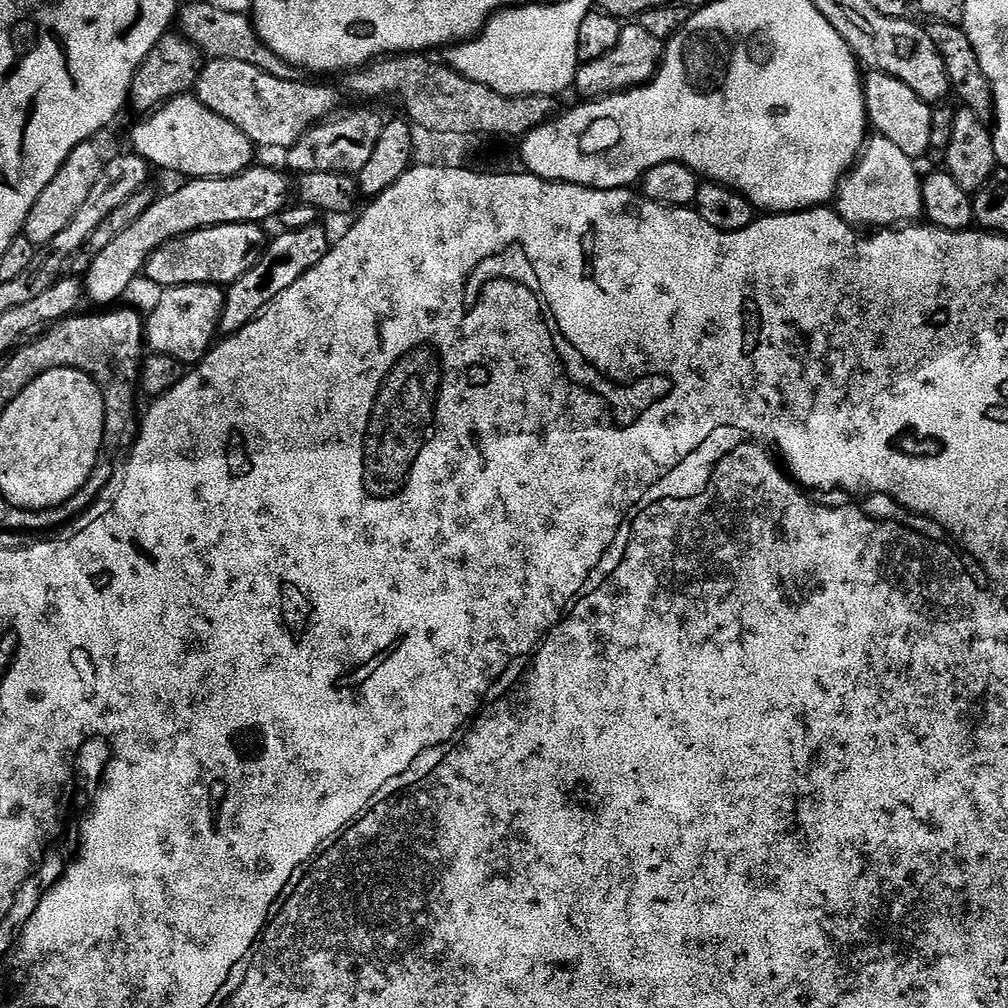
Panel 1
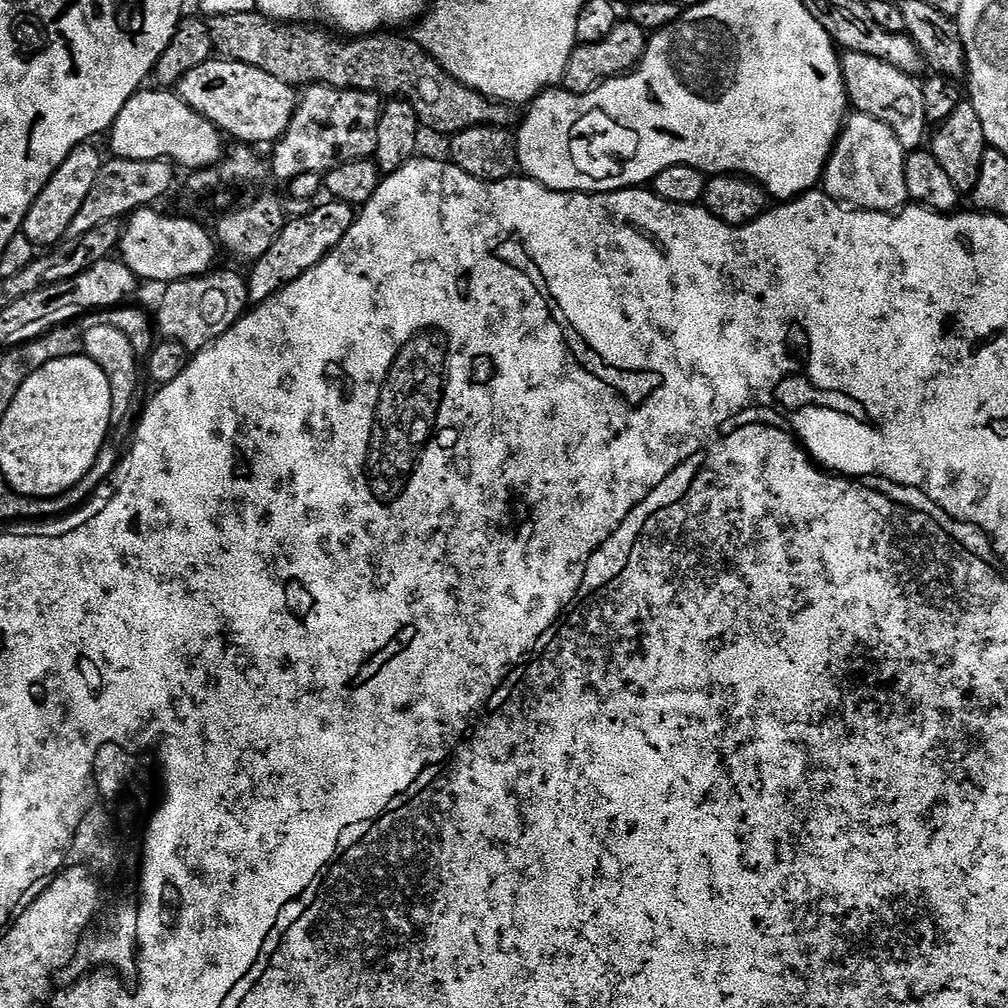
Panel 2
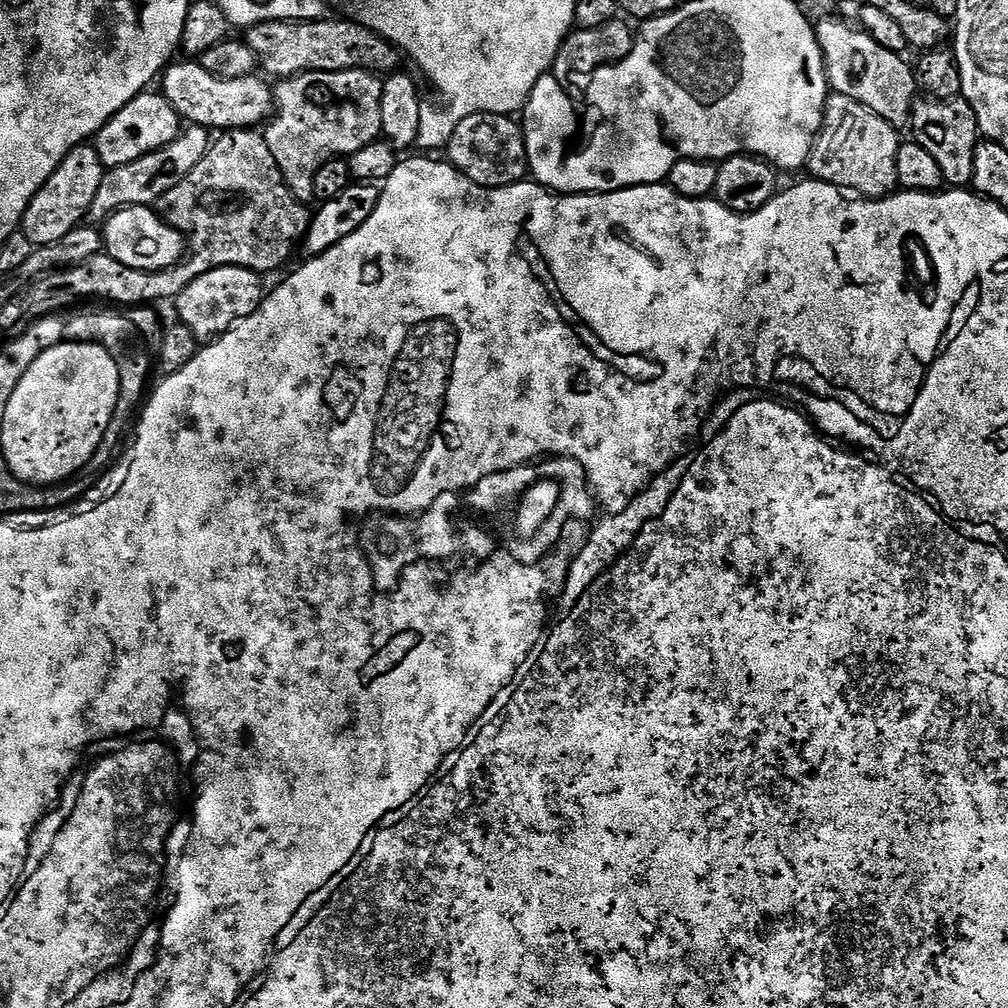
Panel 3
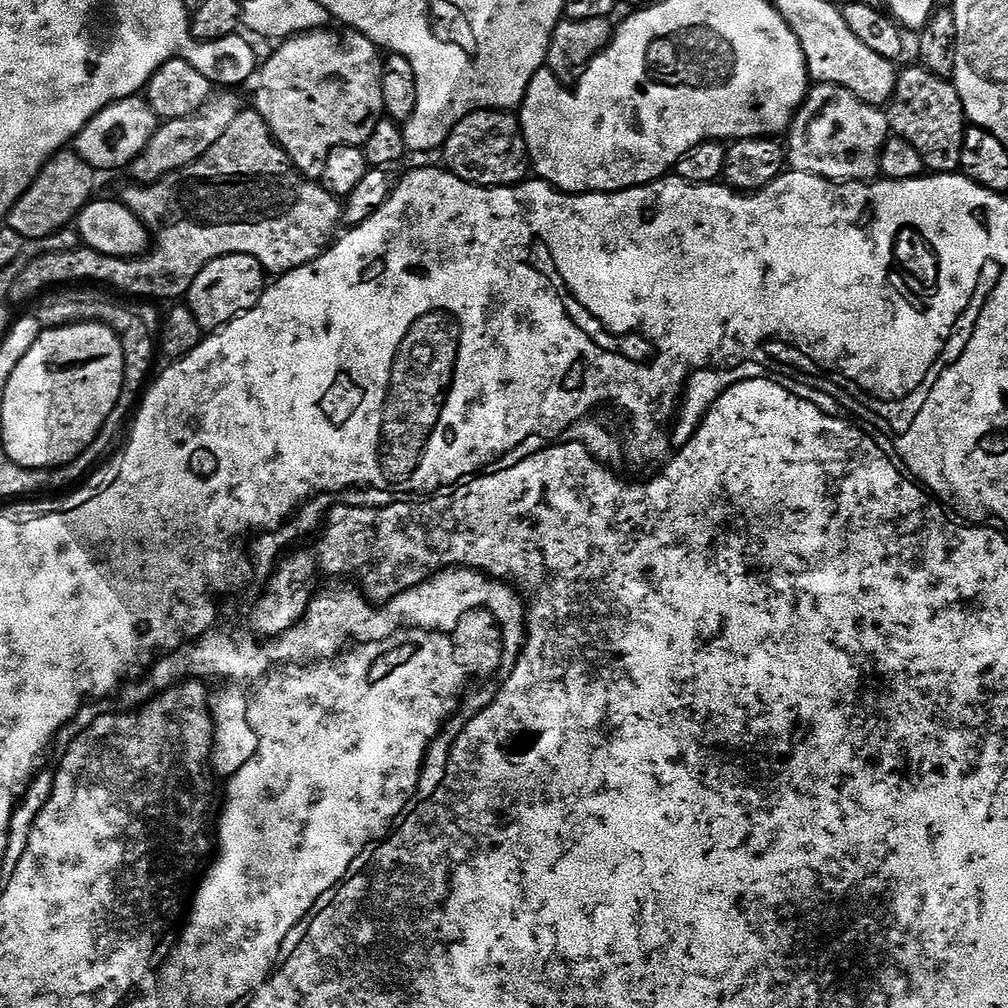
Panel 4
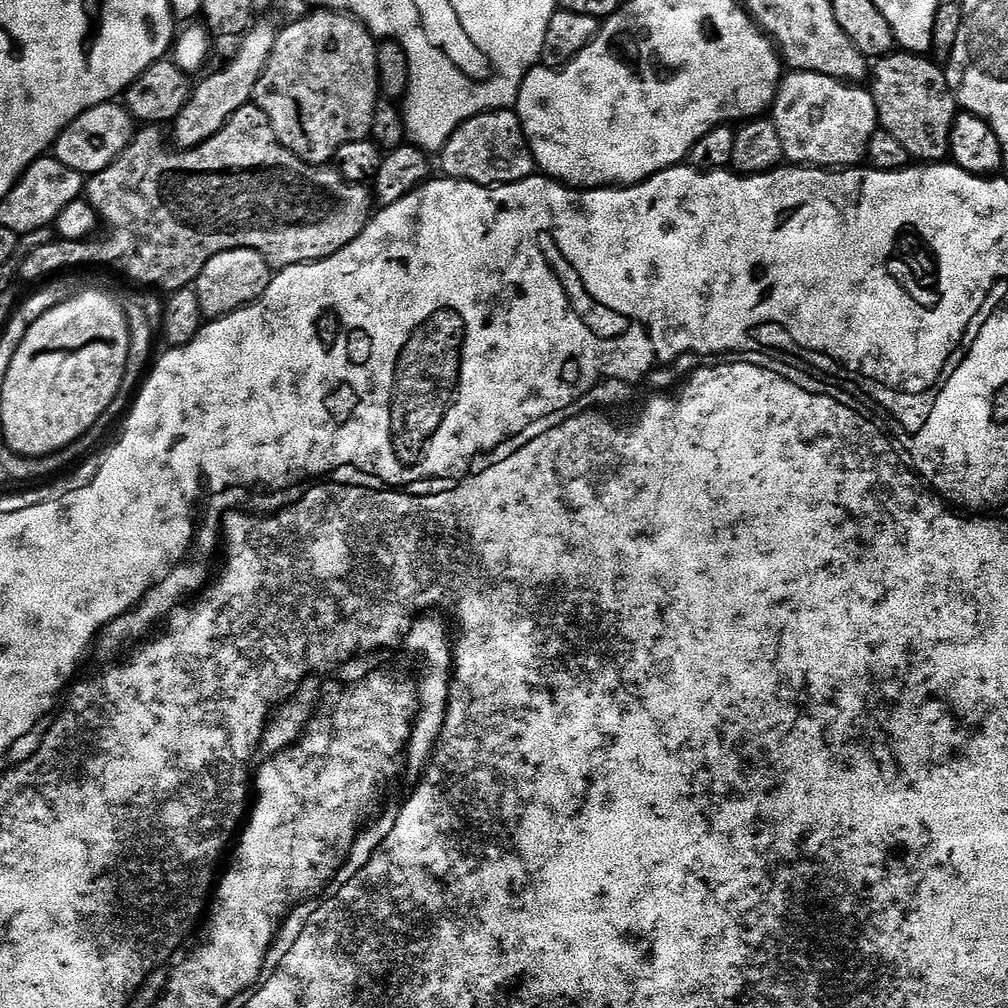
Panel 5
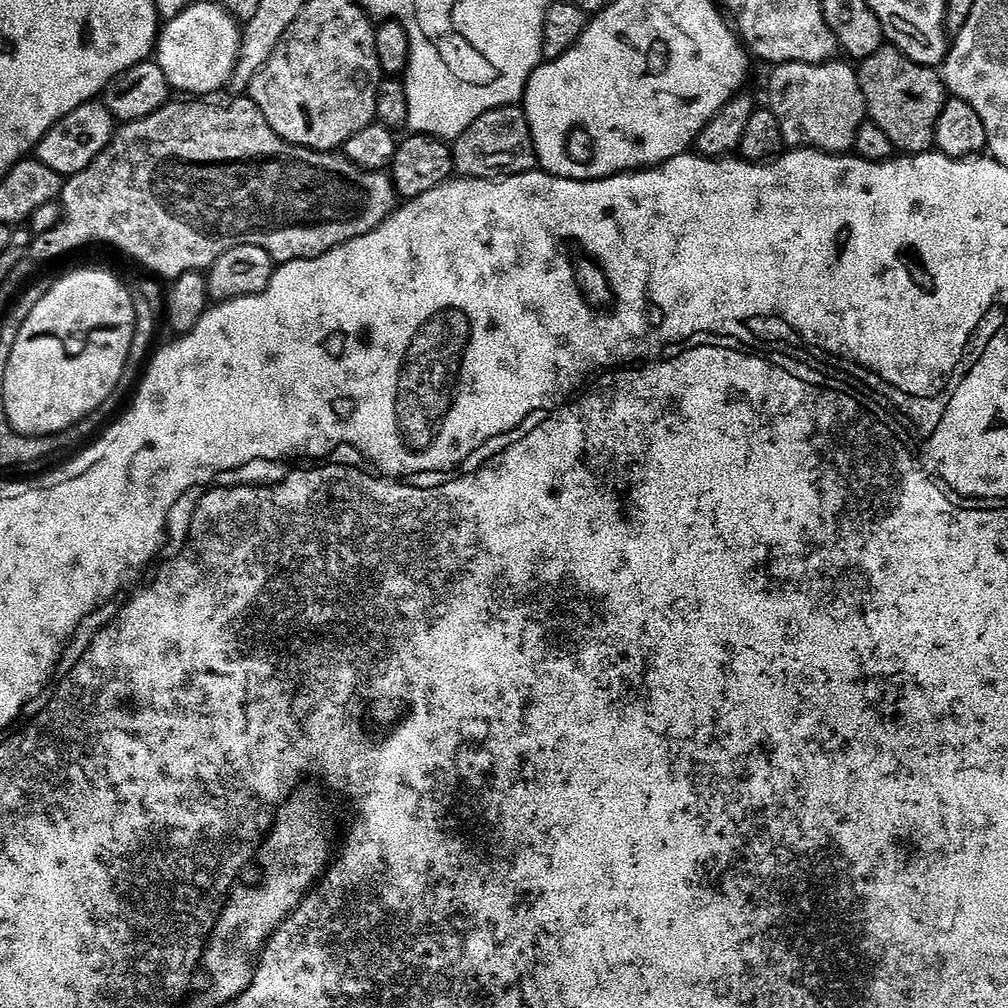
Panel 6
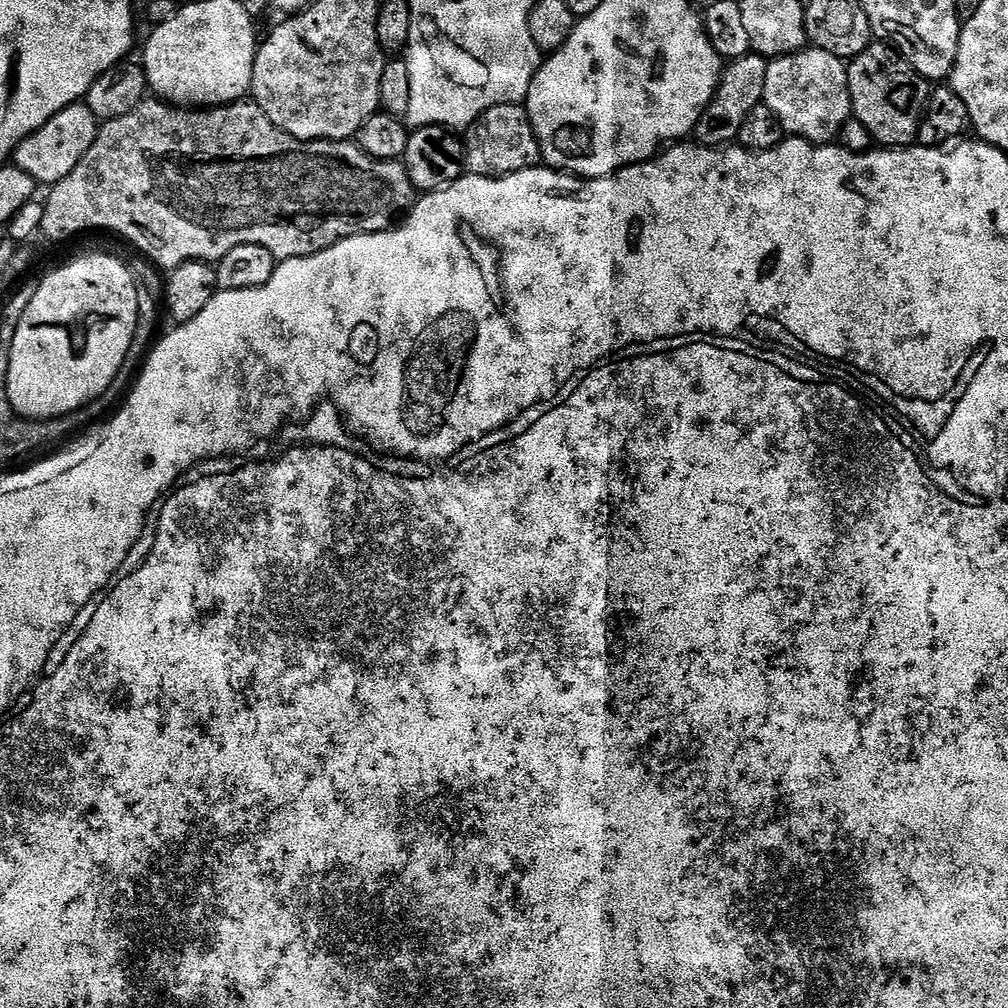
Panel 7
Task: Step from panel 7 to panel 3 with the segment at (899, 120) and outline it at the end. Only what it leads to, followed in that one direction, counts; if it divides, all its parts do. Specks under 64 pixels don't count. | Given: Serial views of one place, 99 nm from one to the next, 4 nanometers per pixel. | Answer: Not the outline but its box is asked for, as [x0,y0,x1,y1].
[910,98,982,190]

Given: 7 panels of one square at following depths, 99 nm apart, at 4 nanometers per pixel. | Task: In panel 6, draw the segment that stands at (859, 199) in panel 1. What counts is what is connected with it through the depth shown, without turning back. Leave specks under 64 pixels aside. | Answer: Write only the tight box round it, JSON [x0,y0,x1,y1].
[766,58,866,154]

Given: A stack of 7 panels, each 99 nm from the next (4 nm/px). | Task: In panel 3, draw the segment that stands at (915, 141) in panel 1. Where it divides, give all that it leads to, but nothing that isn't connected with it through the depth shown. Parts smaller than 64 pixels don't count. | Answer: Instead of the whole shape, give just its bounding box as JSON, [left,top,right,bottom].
[815,18,918,129]

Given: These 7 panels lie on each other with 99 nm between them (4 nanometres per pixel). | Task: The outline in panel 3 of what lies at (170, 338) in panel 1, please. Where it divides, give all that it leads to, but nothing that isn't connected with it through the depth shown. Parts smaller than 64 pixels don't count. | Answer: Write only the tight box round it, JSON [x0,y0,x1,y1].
[175,268,266,342]

